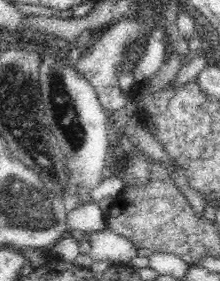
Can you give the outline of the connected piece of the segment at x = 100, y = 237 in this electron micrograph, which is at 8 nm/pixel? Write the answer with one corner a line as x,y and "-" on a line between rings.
107,228
88,232
86,237
91,244
89,255
93,260
108,260
112,263
128,264
131,262
131,258
137,255
138,248
130,239

